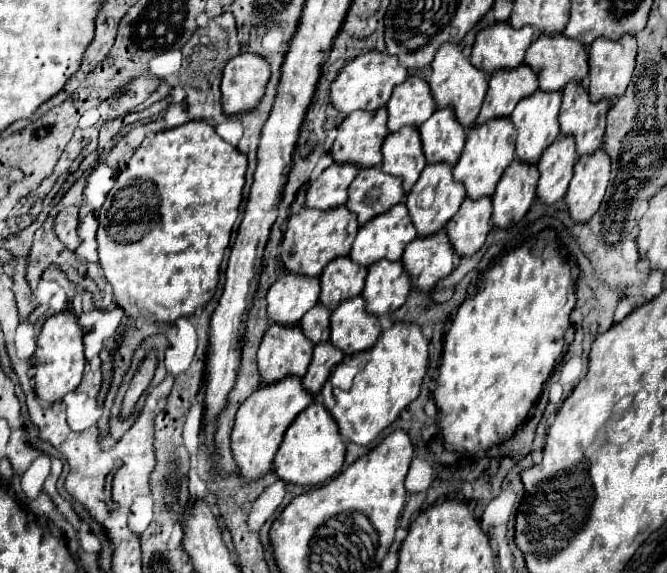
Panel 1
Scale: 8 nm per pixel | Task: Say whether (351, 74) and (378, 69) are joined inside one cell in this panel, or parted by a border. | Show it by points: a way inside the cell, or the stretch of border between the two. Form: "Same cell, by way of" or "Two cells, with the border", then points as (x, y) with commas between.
Same cell, by way of (356, 73)

